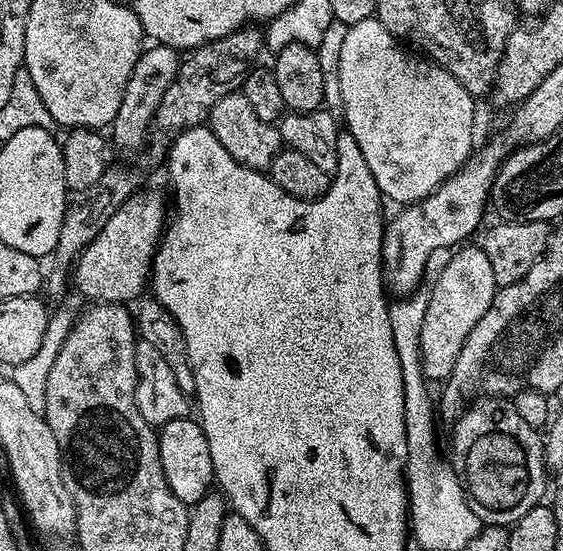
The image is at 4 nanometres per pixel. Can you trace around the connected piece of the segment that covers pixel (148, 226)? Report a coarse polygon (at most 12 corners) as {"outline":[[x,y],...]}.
{"outline":[[136,190],[74,261],[74,291],[126,305],[148,291],[169,223]]}

